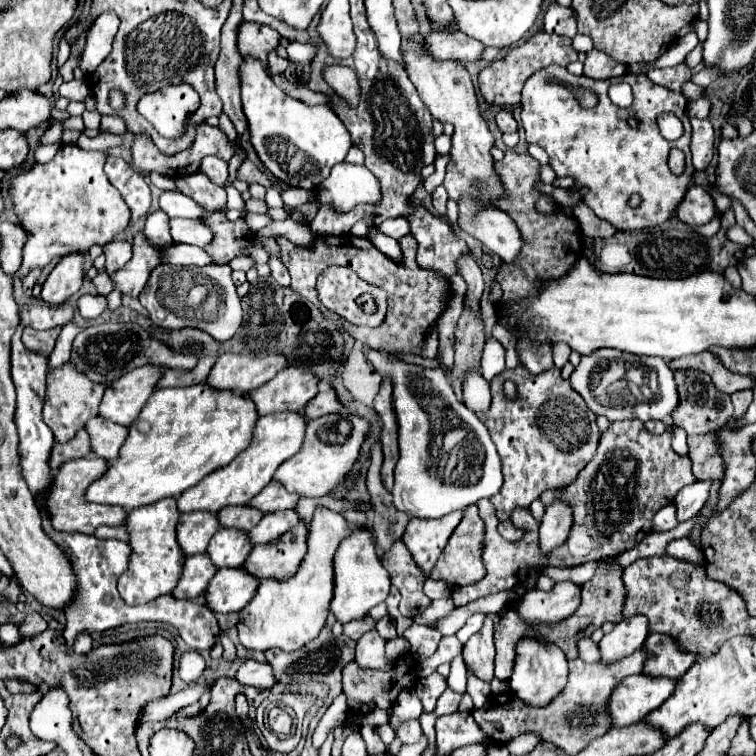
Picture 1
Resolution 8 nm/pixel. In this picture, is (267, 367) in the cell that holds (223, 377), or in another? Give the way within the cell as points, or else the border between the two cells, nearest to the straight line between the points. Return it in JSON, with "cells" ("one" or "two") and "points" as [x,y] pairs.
{"cells":"one","points":[[245,371]]}

